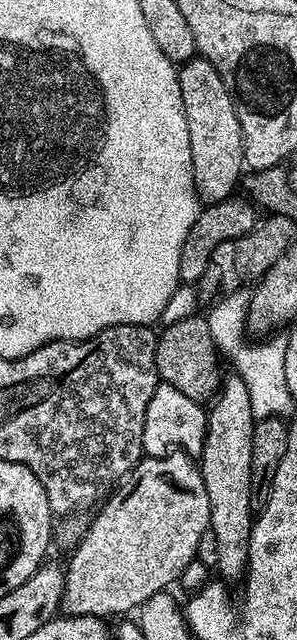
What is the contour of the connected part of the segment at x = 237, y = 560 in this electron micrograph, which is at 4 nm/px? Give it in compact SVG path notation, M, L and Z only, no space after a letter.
M228 373L222 376L219 390L210 400L206 412L207 428L203 438L203 451L197 457L197 462L201 477L205 481L205 494L209 497L209 535L210 538L215 538L215 551L219 554L218 578L223 581L239 581L244 578L247 569L253 522L249 461L256 421L249 405L248 390L239 375Z

